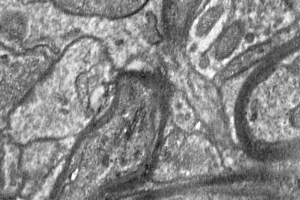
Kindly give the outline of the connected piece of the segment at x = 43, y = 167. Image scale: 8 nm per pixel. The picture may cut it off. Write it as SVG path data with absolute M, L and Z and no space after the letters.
M43 139L22 147L20 171L30 179L42 180L56 163L58 142L54 139Z

